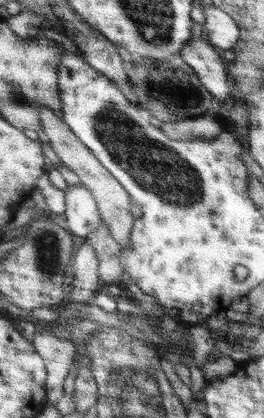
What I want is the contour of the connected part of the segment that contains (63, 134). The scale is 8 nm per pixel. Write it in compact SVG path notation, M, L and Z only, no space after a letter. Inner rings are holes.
M38 107L38 114L43 125L43 132L49 138L53 151L55 151L63 165L76 173L80 183L93 194L102 221L108 225L110 234L121 246L130 246L128 239L131 235L133 222L136 219L129 211L133 203L127 191L121 187L121 184L107 171L106 167L103 167L103 164L93 155L93 152L83 145L51 108Z

